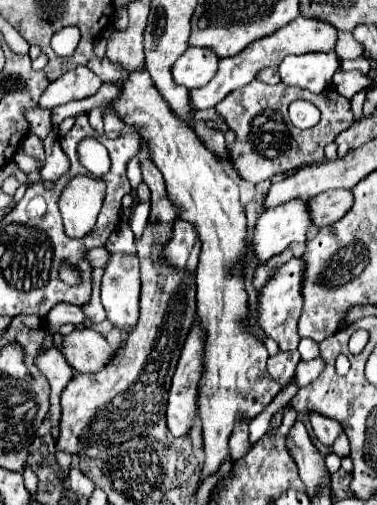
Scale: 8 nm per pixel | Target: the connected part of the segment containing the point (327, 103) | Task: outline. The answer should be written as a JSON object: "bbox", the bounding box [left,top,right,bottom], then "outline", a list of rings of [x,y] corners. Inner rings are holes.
{"bbox":[215,80,353,184],"outline":[[[253,80],[251,86],[245,86],[241,90],[235,90],[233,94],[229,94],[223,102],[219,102],[219,106],[215,110],[227,122],[229,130],[235,132],[235,142],[229,146],[229,156],[231,156],[233,168],[237,170],[237,174],[243,180],[253,182],[253,184],[263,182],[263,180],[267,180],[275,174],[283,174],[283,172],[297,170],[297,168],[307,166],[307,164],[321,162],[325,158],[323,148],[329,142],[333,142],[341,132],[345,132],[353,122],[351,102],[347,98],[343,98],[341,94],[337,94],[335,90],[331,90],[331,88],[323,90],[321,94],[309,94],[307,90],[301,90],[301,88],[293,88],[293,86],[285,86],[285,84],[269,86],[269,84],[259,82],[259,80]],[[291,100],[309,100],[309,102],[313,102],[321,110],[321,122],[311,130],[297,130],[287,118],[287,106],[291,104]]]}

